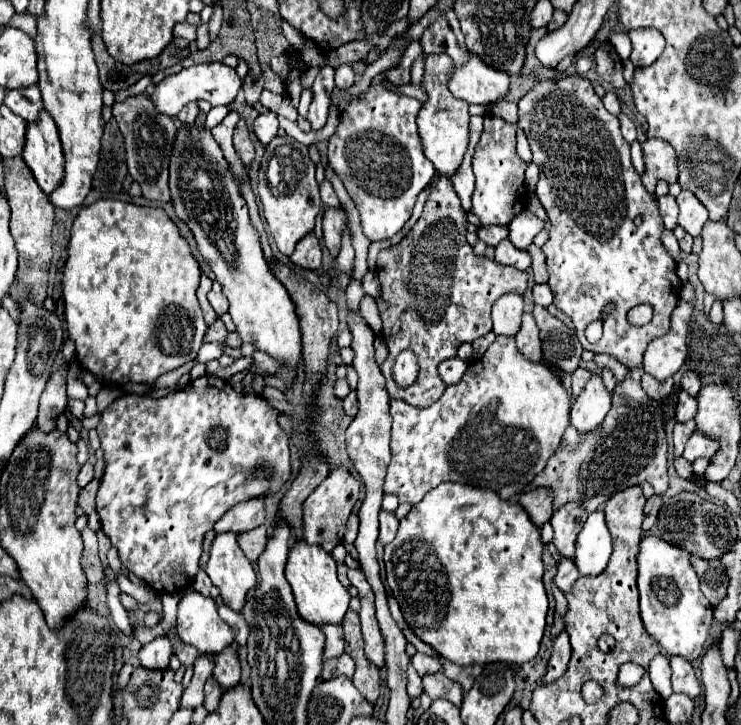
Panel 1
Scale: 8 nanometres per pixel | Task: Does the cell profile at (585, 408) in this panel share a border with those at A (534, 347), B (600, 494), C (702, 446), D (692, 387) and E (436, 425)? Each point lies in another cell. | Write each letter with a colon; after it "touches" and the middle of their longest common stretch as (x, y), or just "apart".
A: apart
B: touches (602, 420)
C: apart
D: apart
E: touches (569, 412)

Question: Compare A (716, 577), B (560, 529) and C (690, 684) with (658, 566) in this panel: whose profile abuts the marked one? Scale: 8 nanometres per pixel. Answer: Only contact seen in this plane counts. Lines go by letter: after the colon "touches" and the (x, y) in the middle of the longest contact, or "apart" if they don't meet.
A: touches (699, 582)
B: apart
C: touches (682, 657)

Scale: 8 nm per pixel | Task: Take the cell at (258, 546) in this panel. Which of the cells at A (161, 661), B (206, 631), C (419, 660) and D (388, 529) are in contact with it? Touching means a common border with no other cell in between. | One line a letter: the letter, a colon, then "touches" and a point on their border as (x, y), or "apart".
A: apart
B: apart
C: apart
D: apart

